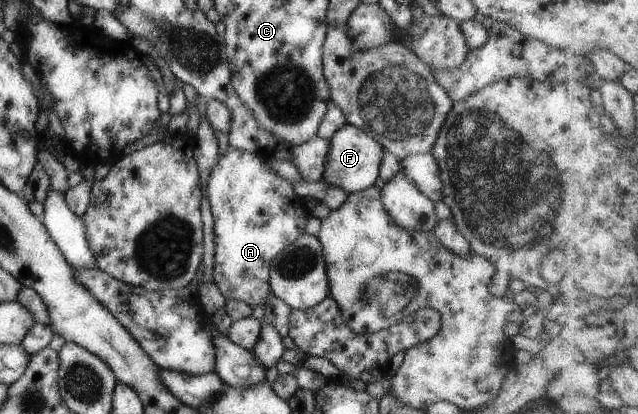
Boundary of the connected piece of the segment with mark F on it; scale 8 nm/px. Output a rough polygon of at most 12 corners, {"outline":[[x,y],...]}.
{"outline":[[341,125],[320,179],[346,195],[373,186],[383,148]]}

